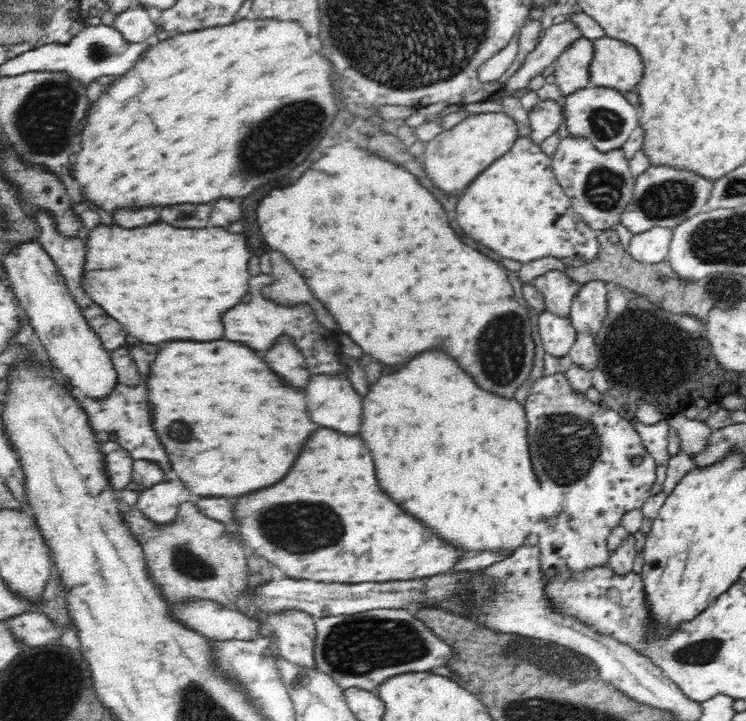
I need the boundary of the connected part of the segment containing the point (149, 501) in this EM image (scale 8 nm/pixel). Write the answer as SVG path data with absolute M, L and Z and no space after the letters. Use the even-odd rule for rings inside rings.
M182 480L160 481L140 488L138 492L137 503L144 509L143 515L162 524L170 522L177 515L180 502L192 493Z

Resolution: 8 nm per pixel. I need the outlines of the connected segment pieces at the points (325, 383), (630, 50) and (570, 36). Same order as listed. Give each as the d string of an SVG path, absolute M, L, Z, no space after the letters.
M312 373L308 392L312 392L312 412L316 412L318 424L342 432L360 430L362 396L346 374Z
M616 37L594 40L594 62L590 66L592 86L636 92L646 79L646 64L638 48Z
M572 17L547 28L544 35L539 38L534 53L530 54L526 64L516 72L517 76L514 76L506 88L502 92L498 92L494 98L514 94L514 90L526 88L530 79L542 73L547 66L552 65L580 38L584 38L584 31Z

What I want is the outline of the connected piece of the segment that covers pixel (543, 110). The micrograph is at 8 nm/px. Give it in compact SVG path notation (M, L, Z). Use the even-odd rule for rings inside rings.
M548 98L538 101L532 114L528 114L530 126L532 127L531 138L541 143L548 138L553 132L556 132L564 122L566 122L566 113L564 106L558 102L558 99Z

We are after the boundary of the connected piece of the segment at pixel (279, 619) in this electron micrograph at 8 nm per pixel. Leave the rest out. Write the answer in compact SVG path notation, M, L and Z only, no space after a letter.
M300 609L278 611L266 616L266 624L274 636L275 652L302 665L316 664L314 640L317 618L310 612Z

